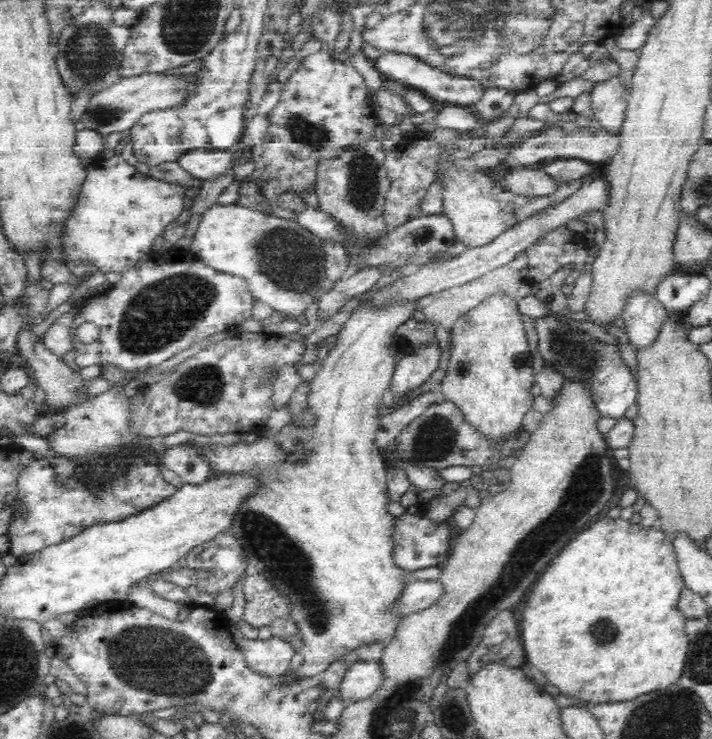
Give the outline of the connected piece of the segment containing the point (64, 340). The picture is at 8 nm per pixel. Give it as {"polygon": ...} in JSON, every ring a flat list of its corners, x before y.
{"polygon":[[71,309,56,314,52,318,50,326,44,330,43,339,40,340,46,348,59,357,68,352,68,349,73,346,71,344,71,330,74,316]]}

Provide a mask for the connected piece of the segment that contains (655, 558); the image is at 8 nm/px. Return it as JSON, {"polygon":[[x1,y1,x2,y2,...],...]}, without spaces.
{"polygon":[[602,516,595,524,586,528,584,532,575,534,564,548,546,565,541,575,536,579,532,592,527,594,520,609,522,622,520,622,520,645,524,649,528,666,539,669,548,678,548,687,559,691,568,698,585,700,590,703,604,701,618,702,632,700,641,694,664,688,676,682,682,670,689,638,685,631,685,620,679,611,678,602,685,583,677,565,677,558,670,544,668,535,659,526,642,526,640,523,632,524,629,520]]}

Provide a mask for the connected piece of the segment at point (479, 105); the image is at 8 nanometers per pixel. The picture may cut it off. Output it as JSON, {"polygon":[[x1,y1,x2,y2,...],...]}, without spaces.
{"polygon":[[494,88,485,90,482,98,473,104,469,110,480,127,498,122,510,116,512,104,515,102,515,93,511,89]]}

